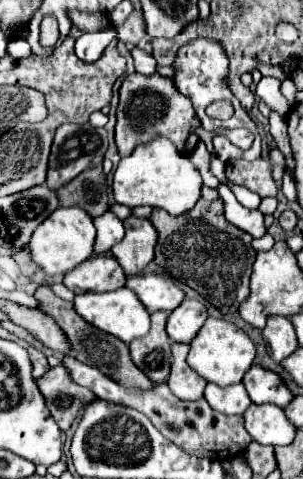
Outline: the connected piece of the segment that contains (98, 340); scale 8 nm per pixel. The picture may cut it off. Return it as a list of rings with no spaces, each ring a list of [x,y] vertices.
[[[38,287],[36,293],[34,293],[34,297],[40,301],[40,309],[46,311],[46,313],[50,313],[56,319],[56,323],[64,329],[66,337],[72,343],[72,355],[76,359],[80,359],[82,363],[86,363],[90,367],[100,369],[110,379],[116,379],[116,383],[120,383],[122,387],[152,387],[152,381],[132,363],[126,343],[122,343],[120,339],[116,339],[116,337],[112,337],[112,335],[108,335],[104,331],[98,331],[96,327],[88,325],[82,317],[78,317],[74,313],[72,303],[56,297],[50,287]]]

